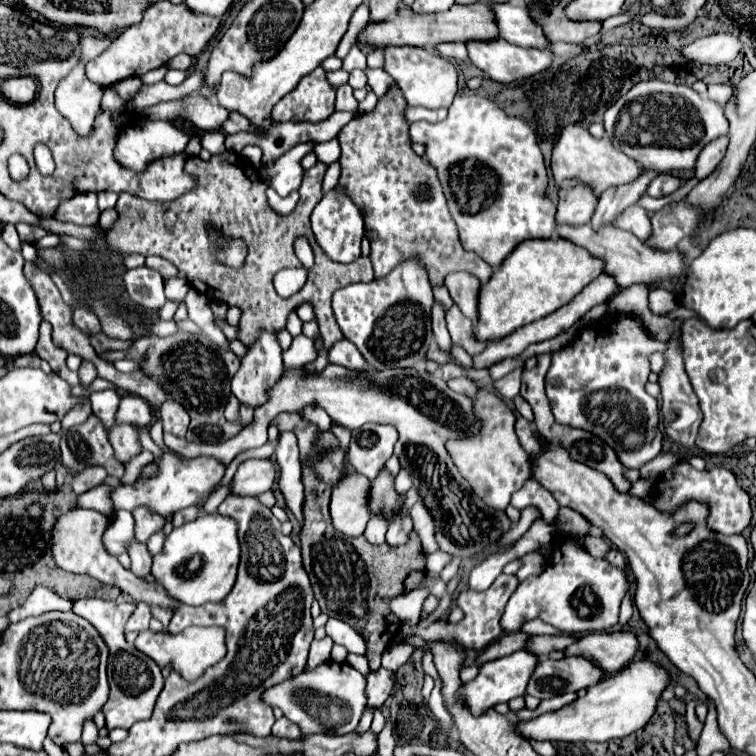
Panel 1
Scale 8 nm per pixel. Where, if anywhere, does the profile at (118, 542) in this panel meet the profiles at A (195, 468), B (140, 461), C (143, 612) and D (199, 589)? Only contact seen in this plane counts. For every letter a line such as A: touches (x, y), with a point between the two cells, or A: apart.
A: touches (123, 509)
B: apart
C: apart
D: apart

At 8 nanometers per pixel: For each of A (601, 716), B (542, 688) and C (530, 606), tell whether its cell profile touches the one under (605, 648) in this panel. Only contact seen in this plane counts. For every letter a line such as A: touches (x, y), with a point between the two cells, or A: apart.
A: touches (619, 671)
B: touches (591, 661)
C: touches (594, 631)

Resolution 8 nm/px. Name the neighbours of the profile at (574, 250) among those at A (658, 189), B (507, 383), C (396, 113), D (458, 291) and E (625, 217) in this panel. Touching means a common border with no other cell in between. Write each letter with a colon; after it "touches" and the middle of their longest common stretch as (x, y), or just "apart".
A: apart
B: apart
C: touches (489, 279)
D: touches (477, 304)
E: apart

